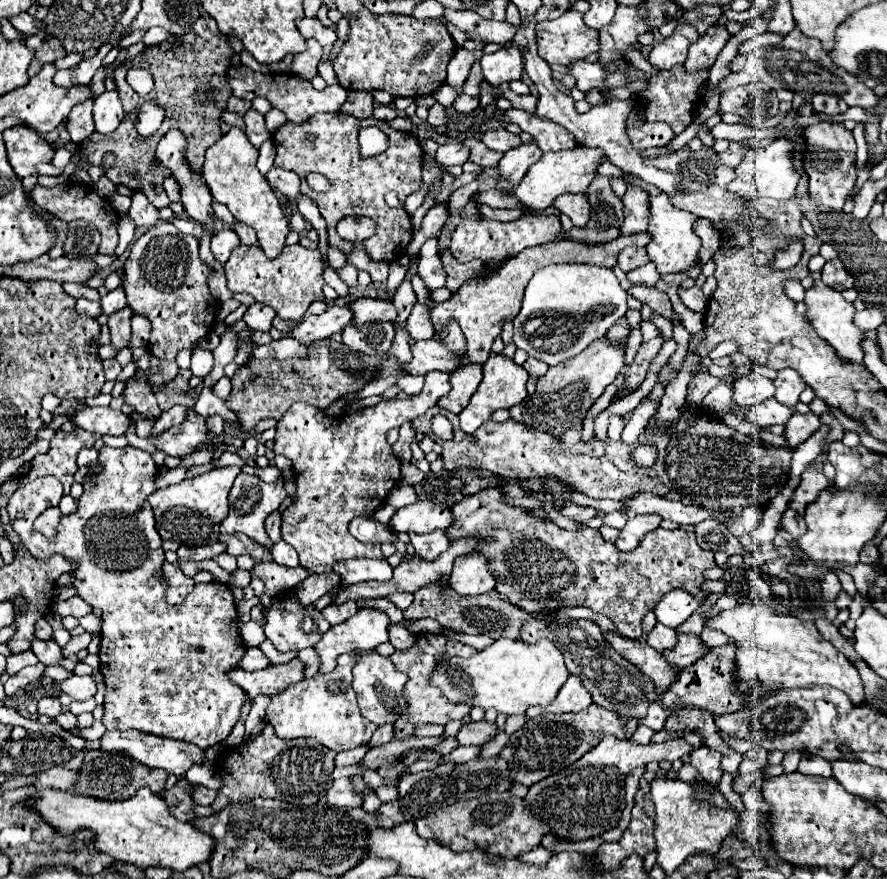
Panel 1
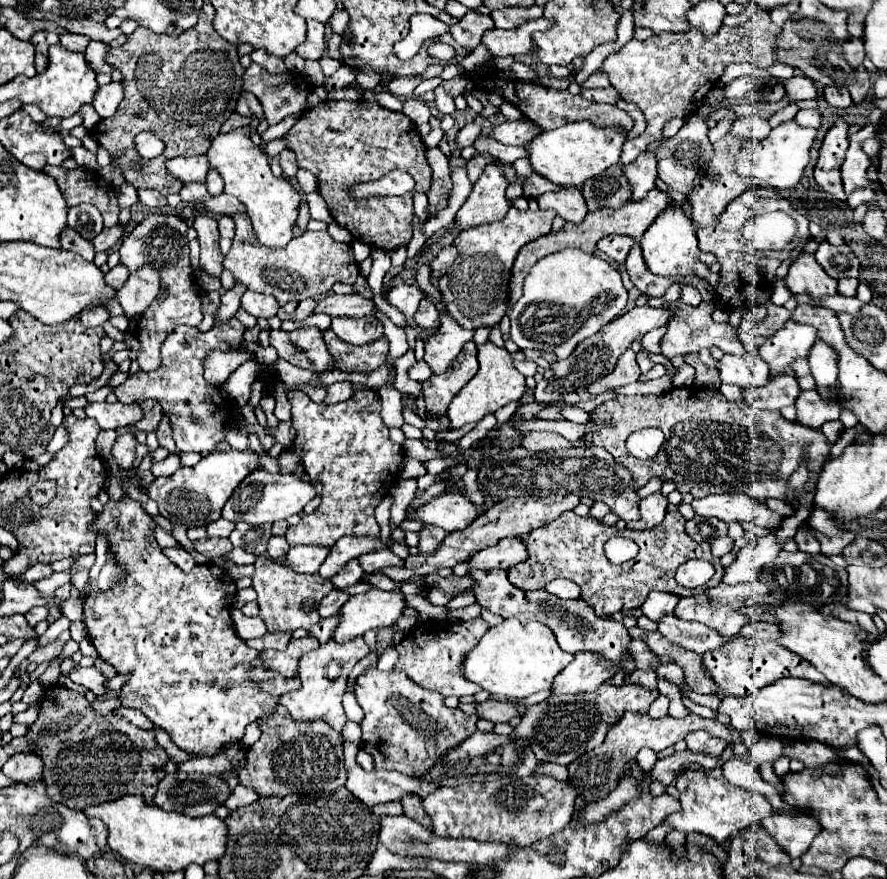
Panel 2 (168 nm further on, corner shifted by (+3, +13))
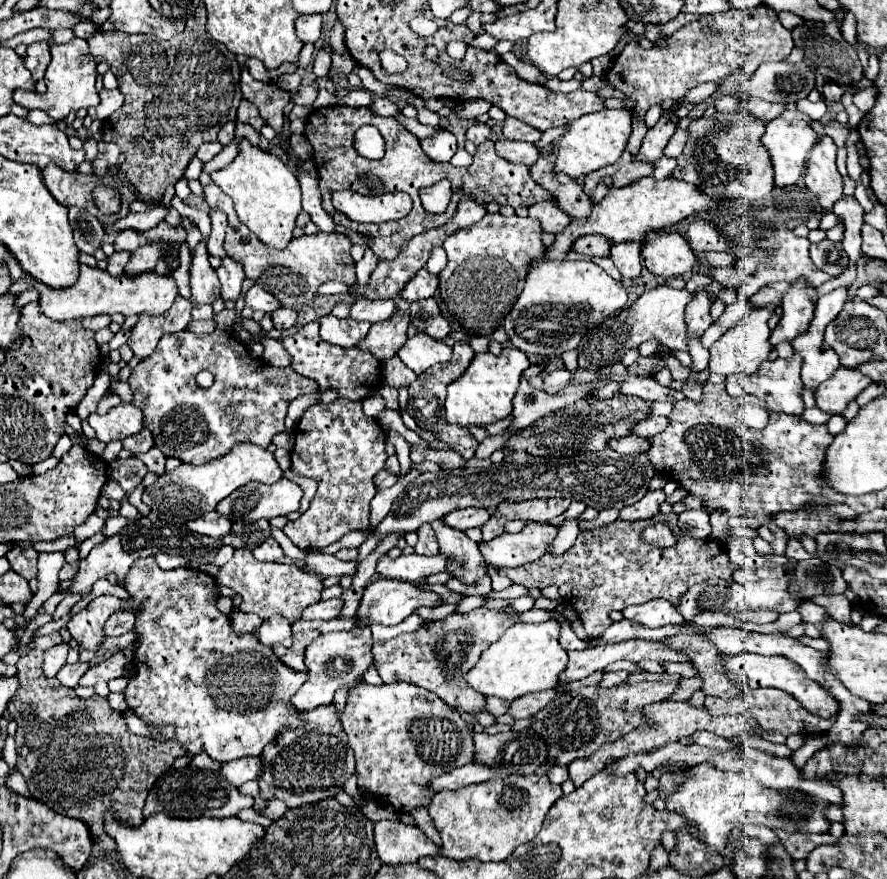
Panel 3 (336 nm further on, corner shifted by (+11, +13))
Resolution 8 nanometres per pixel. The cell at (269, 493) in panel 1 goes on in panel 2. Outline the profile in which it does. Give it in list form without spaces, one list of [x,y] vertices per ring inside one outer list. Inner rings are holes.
[[[263,468],[249,472],[237,490],[233,490],[231,498],[223,506],[223,518],[229,522],[247,522],[251,526],[259,526],[265,522],[285,520],[293,514],[299,514],[309,500],[315,498],[315,488],[309,482],[295,478],[293,474],[271,474]]]

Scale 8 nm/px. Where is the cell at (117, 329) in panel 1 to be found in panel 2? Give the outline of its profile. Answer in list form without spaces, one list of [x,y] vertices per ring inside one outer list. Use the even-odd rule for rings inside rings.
[[[143,266],[137,274],[129,276],[125,286],[117,292],[117,300],[125,316],[133,318],[147,310],[147,306],[155,300],[159,290],[161,290],[159,274],[153,268]]]

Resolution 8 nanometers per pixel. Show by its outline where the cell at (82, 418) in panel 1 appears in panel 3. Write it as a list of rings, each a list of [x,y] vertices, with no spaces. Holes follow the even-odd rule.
[[[121,402],[105,416],[91,414],[89,424],[97,432],[97,438],[107,444],[111,440],[125,440],[127,436],[139,434],[143,430],[143,414],[133,404]]]

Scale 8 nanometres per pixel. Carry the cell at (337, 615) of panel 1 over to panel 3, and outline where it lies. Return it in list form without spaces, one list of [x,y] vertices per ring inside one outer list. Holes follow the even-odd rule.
[[[327,600],[327,602],[317,602],[313,606],[307,606],[301,614],[303,620],[333,620],[341,616],[343,600]]]

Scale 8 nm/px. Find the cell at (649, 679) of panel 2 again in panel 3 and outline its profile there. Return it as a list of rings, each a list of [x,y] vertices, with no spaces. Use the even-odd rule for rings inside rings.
[[[605,672],[603,674],[603,678],[601,678],[601,686],[605,686],[605,688],[611,688],[611,686],[619,686],[619,684],[623,684],[625,680],[627,680],[627,672]]]

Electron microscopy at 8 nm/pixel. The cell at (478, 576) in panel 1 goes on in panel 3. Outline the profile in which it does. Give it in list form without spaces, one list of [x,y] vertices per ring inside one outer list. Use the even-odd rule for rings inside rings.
[[[529,522],[519,534],[501,534],[491,542],[479,544],[483,560],[495,568],[515,568],[539,560],[553,542],[559,528],[547,522]]]

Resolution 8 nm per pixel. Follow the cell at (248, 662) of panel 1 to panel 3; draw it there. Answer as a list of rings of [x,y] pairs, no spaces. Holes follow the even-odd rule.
[[[275,614],[269,620],[265,620],[261,624],[261,628],[255,630],[255,636],[259,642],[263,642],[267,646],[283,644],[285,648],[289,648],[291,646],[291,622],[283,616]]]

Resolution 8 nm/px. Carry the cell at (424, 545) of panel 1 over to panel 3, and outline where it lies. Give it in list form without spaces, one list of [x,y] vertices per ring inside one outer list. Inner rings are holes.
[[[429,524],[421,526],[417,530],[417,536],[419,536],[419,542],[415,546],[417,554],[423,554],[423,556],[437,556],[439,554],[439,544],[437,544],[437,538],[435,538],[433,528]]]

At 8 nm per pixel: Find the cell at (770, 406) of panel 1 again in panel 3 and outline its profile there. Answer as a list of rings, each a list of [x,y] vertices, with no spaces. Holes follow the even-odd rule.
[[[793,354],[791,360],[783,360],[783,358],[767,360],[759,366],[759,370],[755,374],[731,374],[731,376],[727,376],[725,388],[727,388],[727,394],[733,398],[755,396],[755,398],[763,400],[771,412],[801,416],[805,410],[805,404],[801,400],[801,392],[803,392],[801,366],[803,366],[803,358],[799,354]]]

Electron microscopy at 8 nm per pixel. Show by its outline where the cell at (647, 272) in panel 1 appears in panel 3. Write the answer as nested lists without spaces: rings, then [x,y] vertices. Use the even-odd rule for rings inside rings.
[[[637,242],[613,244],[611,260],[625,278],[637,278],[641,274],[641,244]]]

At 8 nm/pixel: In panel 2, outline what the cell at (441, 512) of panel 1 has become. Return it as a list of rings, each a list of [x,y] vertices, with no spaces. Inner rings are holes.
[[[445,492],[425,502],[423,506],[407,512],[407,518],[439,526],[447,532],[455,532],[463,530],[465,526],[469,526],[469,522],[473,522],[473,518],[477,518],[477,508],[463,494]]]

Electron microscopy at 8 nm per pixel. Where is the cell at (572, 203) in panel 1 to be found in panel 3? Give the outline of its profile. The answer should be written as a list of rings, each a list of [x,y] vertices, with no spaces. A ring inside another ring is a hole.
[[[537,202],[529,208],[529,216],[541,222],[541,230],[549,234],[559,234],[571,222],[571,218],[555,202]]]

